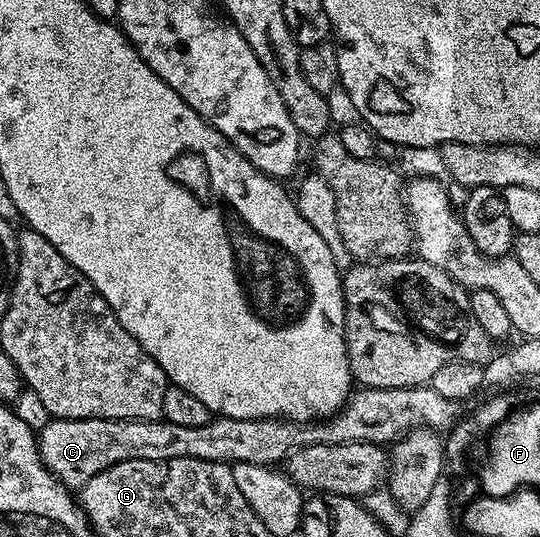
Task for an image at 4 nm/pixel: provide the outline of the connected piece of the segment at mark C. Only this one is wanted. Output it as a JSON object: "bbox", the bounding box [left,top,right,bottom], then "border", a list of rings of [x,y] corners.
{"bbox":[37,385,463,490],"border":[[[418,385],[415,389],[367,389],[359,388],[351,392],[347,402],[337,413],[317,422],[299,423],[277,417],[261,417],[260,419],[236,419],[235,417],[215,416],[204,427],[180,427],[176,423],[159,419],[157,421],[121,421],[120,419],[51,419],[44,428],[37,430],[38,454],[46,465],[48,472],[56,480],[71,490],[81,490],[92,475],[100,475],[100,471],[108,471],[108,467],[116,467],[116,463],[128,463],[128,459],[208,459],[227,463],[256,463],[269,465],[285,462],[296,449],[309,445],[343,445],[353,441],[370,441],[374,445],[385,446],[393,443],[403,433],[411,429],[433,429],[450,431],[463,416],[463,402],[444,399],[435,389],[426,385]]]}

